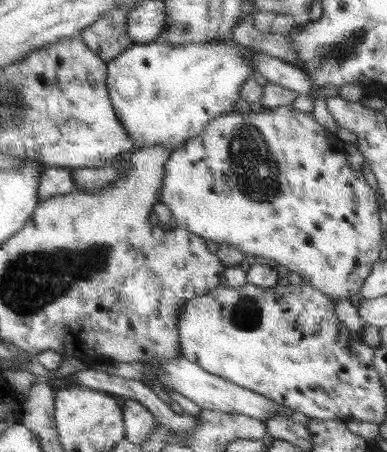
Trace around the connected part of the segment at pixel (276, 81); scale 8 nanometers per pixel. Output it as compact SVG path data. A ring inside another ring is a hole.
M254 52L253 72L264 76L269 84L279 85L296 92L298 95L312 97L312 92L319 89L312 79L298 66L282 61L281 59Z

